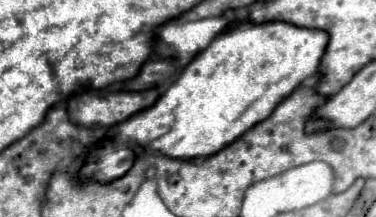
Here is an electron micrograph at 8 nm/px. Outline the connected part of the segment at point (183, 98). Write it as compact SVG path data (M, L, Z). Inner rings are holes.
M240 22L220 36L214 38L214 42L194 56L194 60L182 70L180 78L146 110L134 114L132 118L120 122L106 138L104 146L96 150L98 162L86 164L82 168L82 178L92 178L98 182L112 182L126 174L126 170L134 162L134 152L130 150L130 144L138 144L144 148L152 148L156 152L162 152L170 158L200 158L216 154L216 150L222 150L232 142L232 138L240 138L244 130L250 130L256 126L256 122L262 122L272 114L272 110L288 96L294 88L298 88L306 78L316 74L320 60L328 46L328 32L316 30L316 28L300 28L290 22Z

